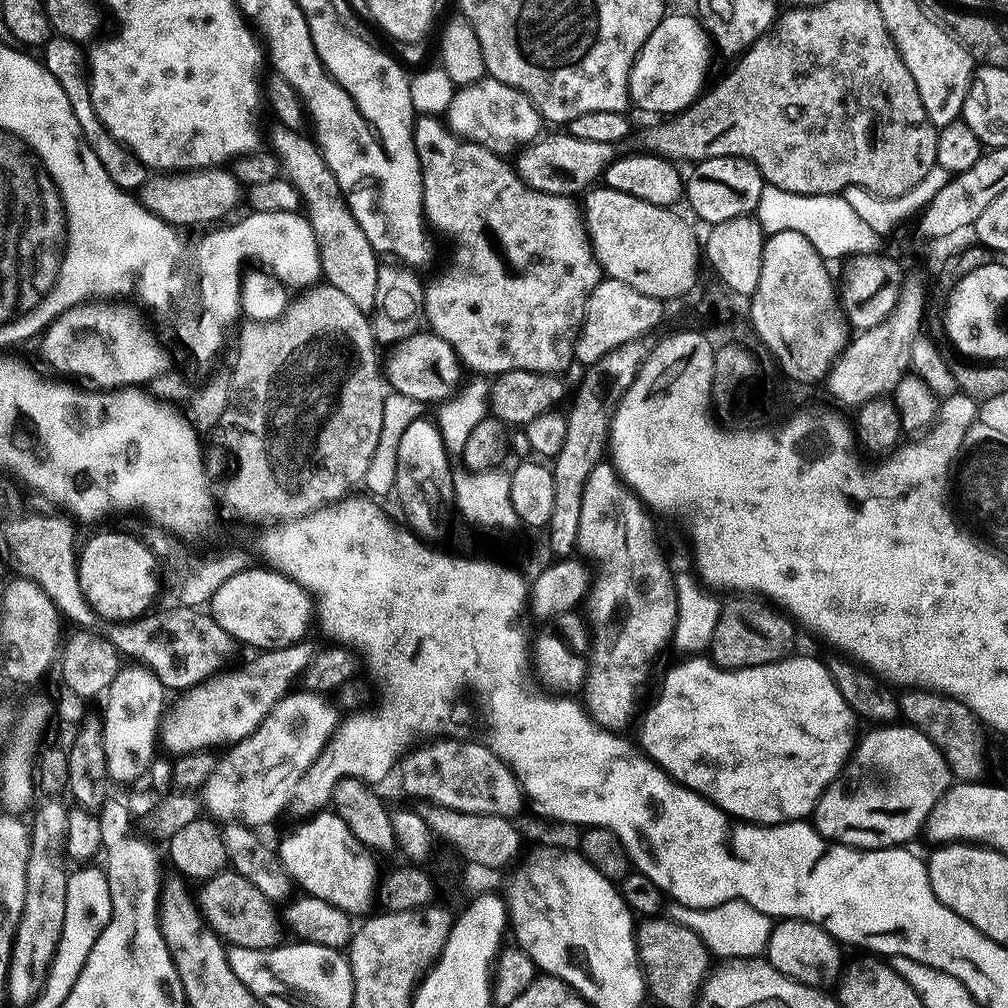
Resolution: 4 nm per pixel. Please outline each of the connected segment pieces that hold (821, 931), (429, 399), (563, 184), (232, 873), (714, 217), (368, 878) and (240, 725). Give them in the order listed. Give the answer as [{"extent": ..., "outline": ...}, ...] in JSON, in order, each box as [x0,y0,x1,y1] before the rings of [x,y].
[{"extent":[766,918,842,990],"outline":[[[784,918],[773,923],[766,959],[779,975],[789,976],[793,982],[804,984],[809,990],[828,990],[842,975],[840,951],[841,945],[825,928],[805,920]]]},{"extent":[382,330,462,405],"outline":[[[421,330],[404,340],[391,345],[388,361],[382,364],[382,372],[386,383],[397,396],[405,396],[421,405],[435,405],[443,402],[461,387],[460,372],[462,365],[456,351],[442,338],[438,338],[431,330]]]},{"extent":[514,131,617,196],"outline":[[[565,131],[547,134],[522,148],[514,167],[519,176],[539,192],[555,196],[576,196],[593,187],[603,177],[608,165],[617,159],[617,145],[610,142],[589,142],[574,138]]]},{"extent":[198,870,286,950],"outline":[[[225,870],[203,881],[201,888],[204,889],[198,892],[198,903],[204,919],[216,931],[217,936],[229,945],[267,950],[281,943],[283,936],[280,935],[285,935],[286,932],[281,913],[277,905],[253,880],[235,870]]]},{"extent":[686,156,765,226],"outline":[[[723,156],[722,158],[706,158],[695,161],[692,177],[686,180],[686,204],[692,207],[692,212],[700,220],[705,220],[705,225],[711,226],[718,222],[726,222],[726,218],[738,218],[755,213],[758,198],[762,198],[765,178],[752,161],[743,160],[740,156]]]},{"extent":[280,810,377,914],"outline":[[[325,810],[307,821],[301,832],[293,834],[280,844],[280,860],[287,875],[301,884],[309,896],[317,896],[349,914],[373,911],[372,895],[377,895],[376,860],[370,849],[342,822],[335,811]]]},{"extent":[158,642,313,757],"outline":[[[308,642],[291,644],[285,648],[270,648],[261,651],[257,660],[241,668],[229,667],[193,688],[183,689],[177,695],[180,697],[167,705],[160,722],[158,740],[163,751],[165,748],[172,752],[173,757],[185,756],[187,752],[216,750],[219,744],[234,745],[254,734],[266,714],[270,714],[278,701],[288,695],[310,662],[313,651],[313,645],[308,645]]]}]

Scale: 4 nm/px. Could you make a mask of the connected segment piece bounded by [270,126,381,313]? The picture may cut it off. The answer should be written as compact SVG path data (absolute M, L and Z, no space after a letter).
M276 126L272 132L271 151L280 161L283 175L298 190L303 211L318 242L323 279L342 290L342 294L346 294L346 298L350 298L354 306L371 313L378 304L376 291L381 261L378 253L370 246L366 234L362 234L362 226L358 226L350 206L344 201L344 189L338 186L315 139L308 137L307 140L304 134L295 128Z

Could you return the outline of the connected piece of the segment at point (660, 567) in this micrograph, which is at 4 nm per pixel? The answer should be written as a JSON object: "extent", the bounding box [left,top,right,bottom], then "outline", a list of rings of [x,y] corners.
{"extent":[575,462,679,733],"outline":[[[599,462],[594,466],[586,480],[585,490],[582,491],[575,547],[575,551],[589,565],[596,564],[596,572],[594,568],[586,595],[586,624],[590,629],[590,636],[592,632],[592,660],[590,656],[586,664],[582,703],[588,715],[601,728],[615,733],[624,730],[620,728],[628,724],[628,715],[632,712],[632,695],[635,694],[636,687],[647,682],[656,659],[667,650],[668,644],[670,648],[673,643],[679,614],[674,572],[668,569],[668,564],[660,553],[656,528],[652,525],[651,518],[653,519],[649,509],[629,490],[611,463]]]}

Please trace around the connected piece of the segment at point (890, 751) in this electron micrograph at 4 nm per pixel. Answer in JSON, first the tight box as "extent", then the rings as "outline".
{"extent":[814,726,954,848],"outline":[[[876,726],[873,732],[868,732],[859,737],[858,747],[853,751],[850,760],[850,767],[835,782],[820,795],[820,800],[816,804],[814,813],[814,827],[825,841],[834,844],[844,844],[847,848],[895,848],[897,846],[907,845],[907,840],[912,840],[918,836],[923,829],[924,823],[928,821],[930,810],[934,810],[936,803],[944,797],[944,793],[952,787],[954,777],[952,771],[948,769],[948,764],[944,761],[943,754],[934,746],[934,742],[930,742],[930,738],[926,738],[926,734],[922,734],[917,728],[911,726],[903,726],[904,728],[896,728],[900,726]]]}

